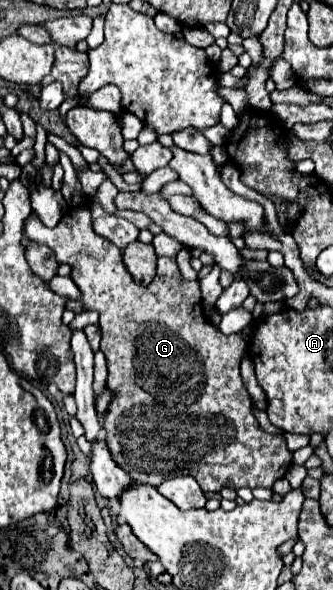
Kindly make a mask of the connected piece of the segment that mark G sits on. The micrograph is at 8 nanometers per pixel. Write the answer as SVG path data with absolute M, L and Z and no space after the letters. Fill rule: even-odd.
M83 205L79 209L69 209L69 213L65 213L65 217L59 221L59 225L55 229L49 229L45 227L37 215L31 215L25 223L25 233L29 239L37 241L37 243L43 243L47 245L53 253L55 253L55 259L57 263L67 263L71 267L71 279L75 281L75 285L79 287L81 295L83 295L83 305L85 309L93 309L99 313L99 329L101 329L101 351L105 353L105 359L107 359L107 369L109 369L109 375L107 375L107 389L113 391L113 397L111 397L111 403L109 403L109 409L105 413L105 419L103 419L103 429L105 429L105 443L109 447L109 453L113 457L113 461L125 469L129 473L129 477L135 481L135 483L143 483L143 485L153 485L153 487L159 487L163 481L171 479L171 477L181 477L181 475L191 475L197 479L197 483L201 485L203 493L215 493L215 491L221 491L223 487L231 487L231 489L241 489L241 487L249 487L249 489L255 489L255 487L273 487L273 483L281 477L285 477L289 465L291 465L291 451L287 449L285 445L285 437L283 435L271 435L271 433L265 433L253 411L251 411L251 401L249 401L249 393L241 381L241 375L239 375L239 361L245 353L245 343L243 343L243 335L237 333L237 335L223 335L219 329L213 327L211 321L205 321L205 315L203 315L203 309L201 309L201 293L199 293L199 281L185 281L179 273L179 267L177 267L177 261L173 261L171 257L159 257L157 259L157 275L153 277L153 281L149 285L137 285L129 271L125 269L123 265L123 257L121 257L121 251L111 243L111 241L105 241L103 237L97 237L93 233L93 227L91 227L91 213L89 213L89 207Z

